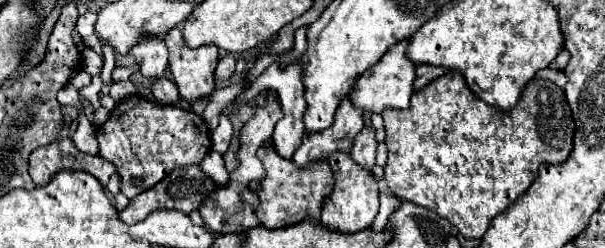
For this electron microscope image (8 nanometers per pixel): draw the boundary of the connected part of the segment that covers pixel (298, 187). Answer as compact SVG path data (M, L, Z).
M268 140L264 144L262 152L262 164L266 170L266 178L260 182L252 182L252 190L258 194L258 208L256 208L256 218L260 220L262 226L292 226L302 222L304 218L314 218L320 220L320 210L322 210L322 200L332 192L334 176L330 170L330 164L312 164L312 168L296 168L292 160L284 160L274 144Z

